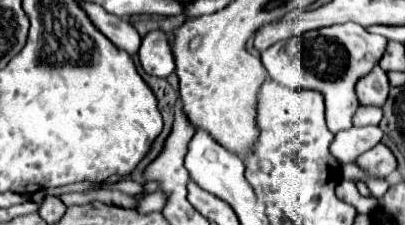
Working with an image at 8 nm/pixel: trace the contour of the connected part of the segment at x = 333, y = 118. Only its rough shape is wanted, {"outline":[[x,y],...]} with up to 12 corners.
{"outline":[[339,23],[261,53],[269,77],[325,95],[327,125],[349,129],[355,83],[387,39]]}

